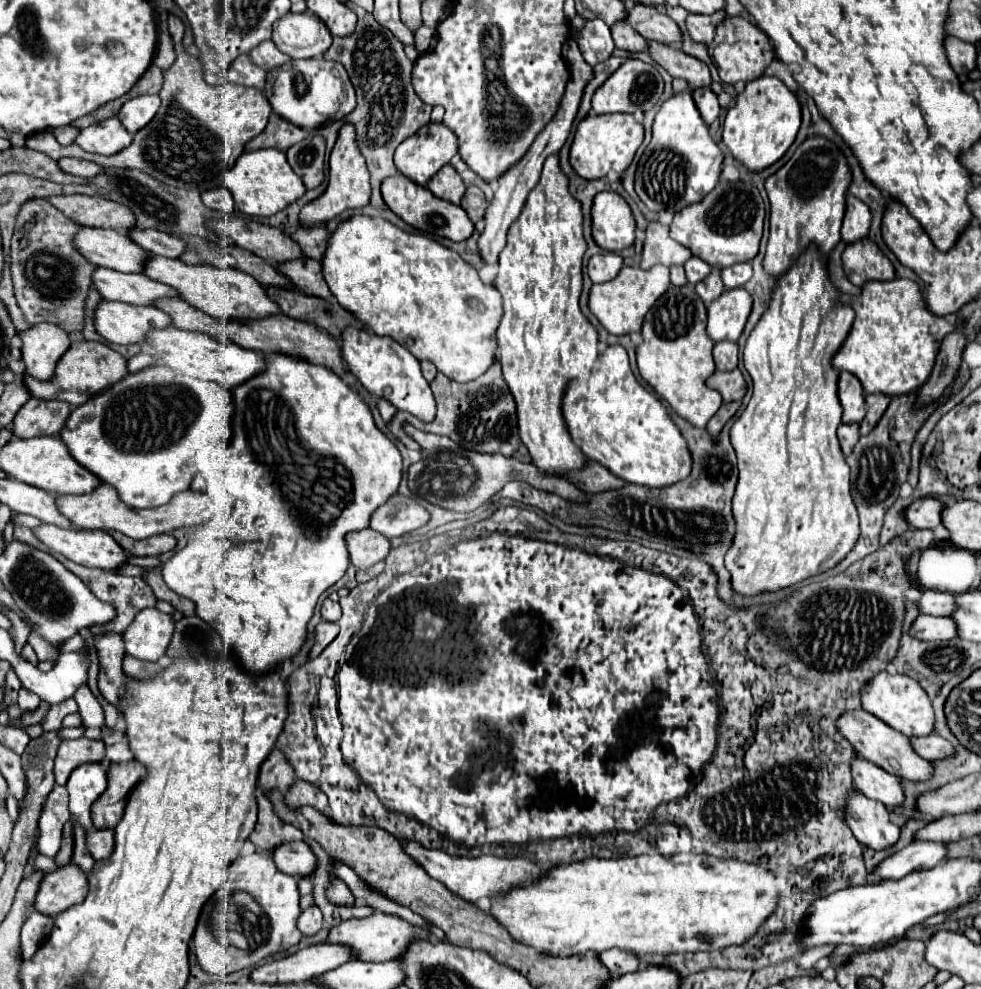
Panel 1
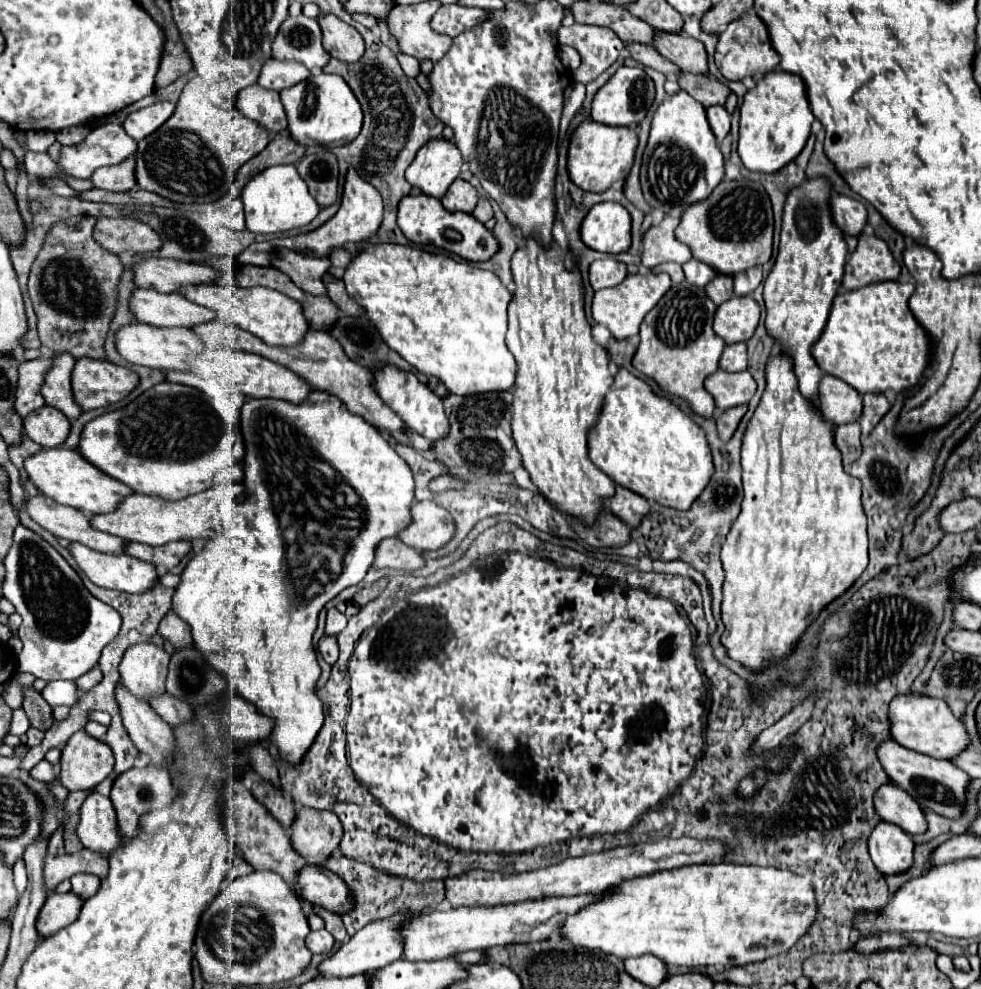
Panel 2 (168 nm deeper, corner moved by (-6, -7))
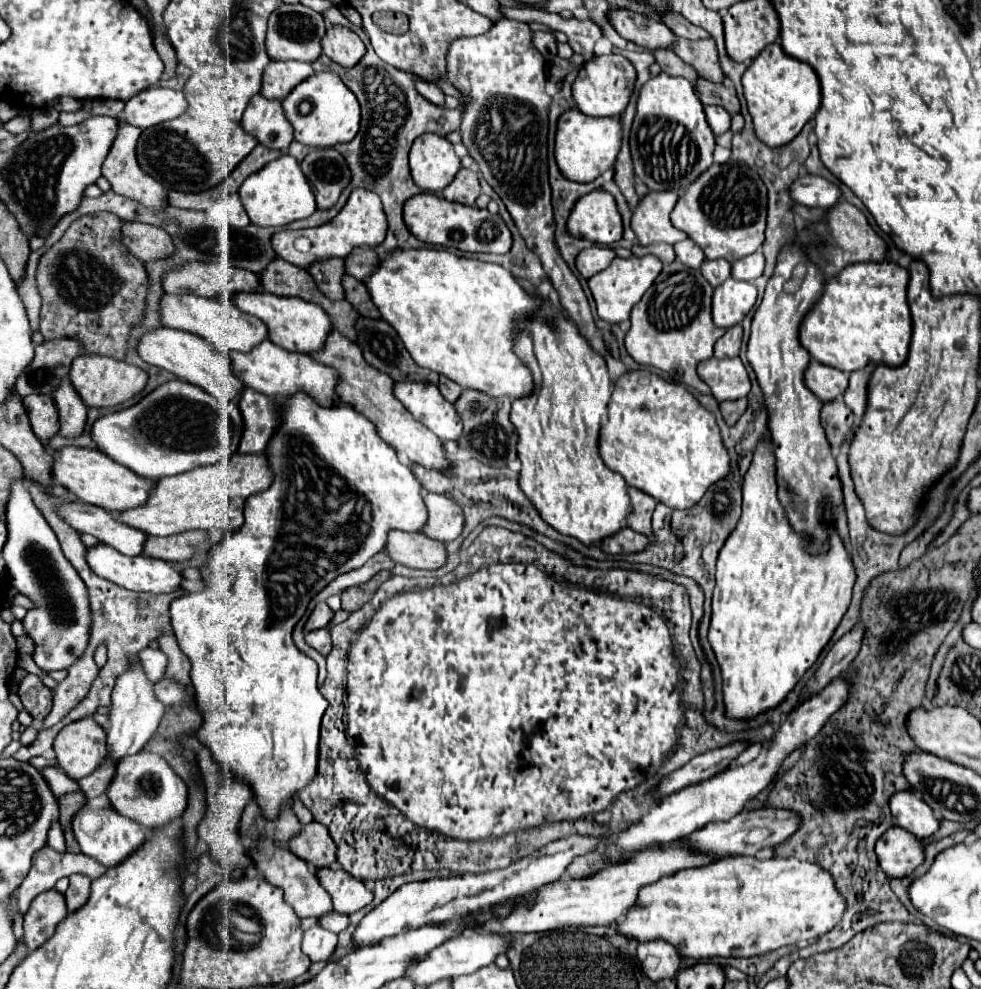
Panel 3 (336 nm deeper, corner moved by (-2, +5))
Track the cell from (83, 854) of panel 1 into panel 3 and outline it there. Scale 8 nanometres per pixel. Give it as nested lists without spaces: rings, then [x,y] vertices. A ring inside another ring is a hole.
[[[71,875],[69,877],[69,889],[65,891],[65,899],[67,899],[67,909],[69,911],[75,911],[79,909],[87,899],[89,899],[89,885],[91,885],[91,879],[87,875]]]

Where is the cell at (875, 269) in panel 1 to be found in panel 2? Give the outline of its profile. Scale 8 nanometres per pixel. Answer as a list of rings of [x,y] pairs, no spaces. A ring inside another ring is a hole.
[[[863,231],[857,237],[857,249],[845,265],[843,287],[847,291],[865,287],[875,281],[891,281],[899,277],[899,263],[893,259],[887,243],[873,233]]]

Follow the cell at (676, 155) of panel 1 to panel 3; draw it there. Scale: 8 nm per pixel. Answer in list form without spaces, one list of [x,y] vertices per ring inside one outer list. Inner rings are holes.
[[[659,73],[643,85],[629,145],[635,175],[651,191],[677,191],[677,195],[683,195],[683,191],[713,165],[715,135],[687,79]]]

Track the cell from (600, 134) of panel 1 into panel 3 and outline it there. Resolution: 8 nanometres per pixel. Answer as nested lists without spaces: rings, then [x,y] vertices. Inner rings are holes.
[[[569,109],[559,117],[557,135],[555,135],[555,159],[561,173],[569,181],[591,183],[603,171],[615,165],[617,153],[621,149],[621,121],[619,117],[589,117],[579,109]]]

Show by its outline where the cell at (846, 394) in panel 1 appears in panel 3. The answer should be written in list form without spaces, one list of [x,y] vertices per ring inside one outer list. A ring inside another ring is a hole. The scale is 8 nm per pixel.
[[[811,361],[805,371],[805,383],[823,403],[843,397],[843,393],[847,391],[847,381],[849,377],[843,371],[821,365],[817,361]]]

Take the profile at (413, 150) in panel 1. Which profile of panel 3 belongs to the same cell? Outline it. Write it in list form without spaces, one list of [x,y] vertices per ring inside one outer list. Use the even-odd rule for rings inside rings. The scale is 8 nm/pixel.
[[[419,135],[409,151],[409,167],[415,185],[421,191],[441,191],[461,169],[453,143],[441,135]]]

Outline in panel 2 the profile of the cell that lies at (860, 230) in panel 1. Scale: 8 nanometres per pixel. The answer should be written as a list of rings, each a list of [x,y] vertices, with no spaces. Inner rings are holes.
[[[833,193],[829,197],[829,207],[831,207],[831,217],[835,221],[835,225],[847,233],[857,237],[857,233],[865,227],[867,223],[867,211],[865,205],[857,199],[845,197],[845,195],[837,195]]]

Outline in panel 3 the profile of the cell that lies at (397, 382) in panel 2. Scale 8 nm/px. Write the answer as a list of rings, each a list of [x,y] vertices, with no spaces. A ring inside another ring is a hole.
[[[397,381],[393,387],[395,397],[411,411],[411,415],[429,427],[439,439],[457,439],[463,425],[449,403],[435,385]]]

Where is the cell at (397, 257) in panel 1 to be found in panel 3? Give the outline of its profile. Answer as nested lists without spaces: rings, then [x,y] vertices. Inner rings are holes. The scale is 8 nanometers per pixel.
[[[393,249],[387,259],[381,259],[379,267],[363,285],[381,317],[395,327],[399,339],[419,367],[447,375],[463,389],[477,389],[491,397],[517,399],[531,393],[531,373],[513,353],[511,335],[515,333],[515,323],[531,317],[539,301],[501,265],[457,257],[443,249]]]

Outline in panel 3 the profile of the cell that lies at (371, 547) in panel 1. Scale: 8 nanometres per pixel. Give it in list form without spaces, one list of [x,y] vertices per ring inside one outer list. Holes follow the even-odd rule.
[[[397,529],[389,531],[385,553],[395,563],[415,569],[437,569],[447,559],[443,543],[423,537],[423,533],[407,533]]]

